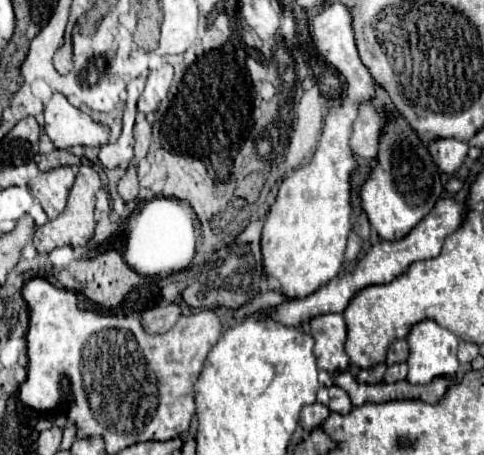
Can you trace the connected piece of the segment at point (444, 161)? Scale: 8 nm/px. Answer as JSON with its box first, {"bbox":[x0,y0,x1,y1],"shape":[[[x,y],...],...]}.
{"bbox":[428,138,468,174],"shape":[[[438,138],[438,140],[432,140],[428,144],[428,150],[442,172],[454,174],[466,158],[468,144],[454,140],[454,138]]]}

